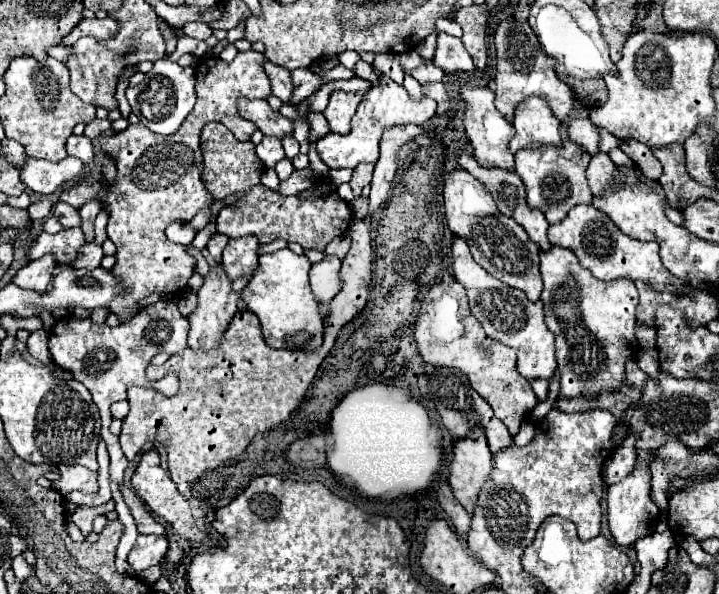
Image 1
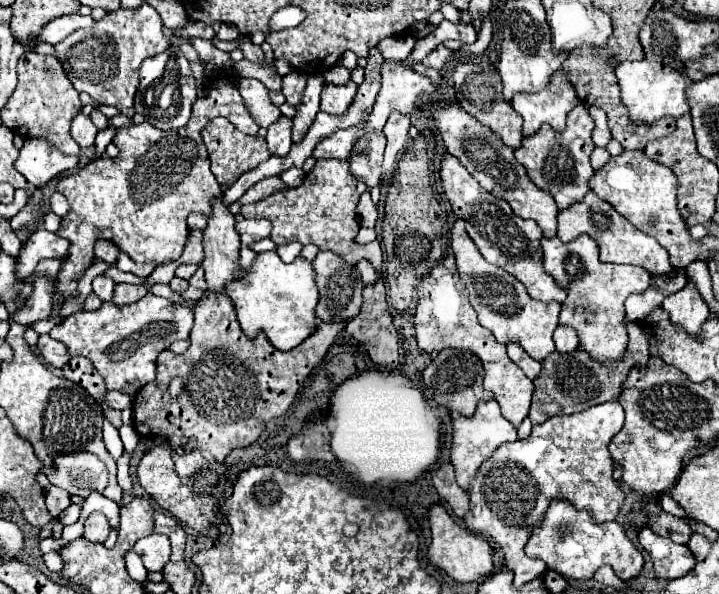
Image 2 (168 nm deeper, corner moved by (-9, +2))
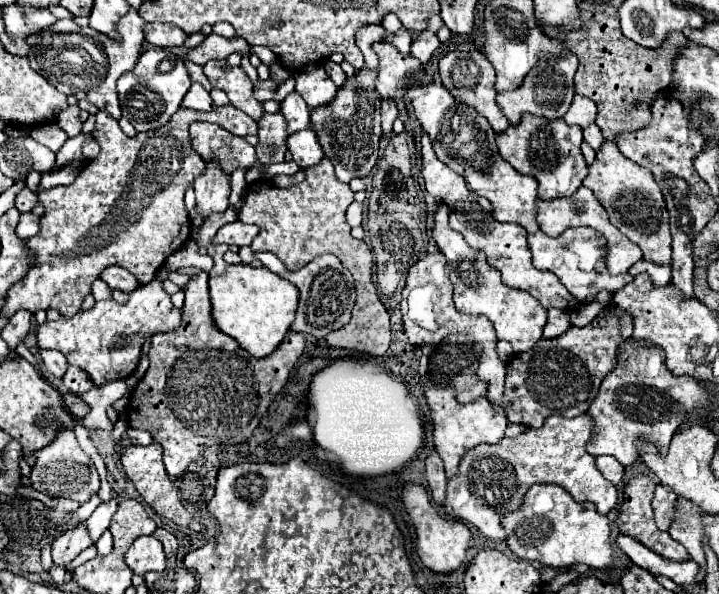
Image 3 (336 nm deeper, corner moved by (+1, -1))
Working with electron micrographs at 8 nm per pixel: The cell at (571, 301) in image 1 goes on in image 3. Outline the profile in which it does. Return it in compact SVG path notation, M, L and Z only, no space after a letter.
M572 227L566 229L560 237L548 237L546 233L534 233L528 235L528 245L532 249L532 261L540 271L552 271L560 283L580 301L580 303L592 303L594 295L602 289L616 293L618 289L626 287L632 281L630 273L624 275L610 275L606 269L606 239L596 231L588 227Z

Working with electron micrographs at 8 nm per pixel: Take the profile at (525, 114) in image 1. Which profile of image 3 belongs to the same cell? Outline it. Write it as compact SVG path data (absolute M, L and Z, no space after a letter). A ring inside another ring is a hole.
M538 53L538 65L534 65L534 69L530 69L530 73L524 77L522 85L514 91L498 93L496 103L512 125L516 121L520 121L522 113L544 115L548 119L564 117L572 103L572 97L574 97L576 67L578 67L578 59L572 53L566 53L564 57L554 57L552 53ZM550 61L554 61L554 63L550 63Z

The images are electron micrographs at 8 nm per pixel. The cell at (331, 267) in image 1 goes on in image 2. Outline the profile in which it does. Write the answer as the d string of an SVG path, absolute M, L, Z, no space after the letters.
M318 252L312 266L316 270L316 282L320 290L320 302L316 306L316 316L324 322L338 322L334 318L340 318L340 320L354 318L362 306L362 288L364 288L356 266L346 264L340 256L332 252Z

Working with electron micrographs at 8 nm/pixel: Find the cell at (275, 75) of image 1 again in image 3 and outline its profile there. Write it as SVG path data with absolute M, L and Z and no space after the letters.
M212 33L198 47L190 49L186 59L192 59L192 63L196 63L196 65L206 65L206 61L210 61L210 59L226 59L234 51L240 51L244 55L244 53L250 51L250 45L242 37L228 41L228 39Z

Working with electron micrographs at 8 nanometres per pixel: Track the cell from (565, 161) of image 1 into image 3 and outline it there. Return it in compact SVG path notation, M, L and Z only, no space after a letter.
M524 113L518 125L510 125L504 133L496 135L498 153L508 161L516 171L532 175L538 179L538 197L540 199L558 199L576 193L588 175L588 165L580 151L582 129L578 125L566 125L564 119L546 121L546 117L534 117Z

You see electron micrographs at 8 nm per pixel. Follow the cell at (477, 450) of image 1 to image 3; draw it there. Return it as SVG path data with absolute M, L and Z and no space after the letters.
M424 377L424 395L432 413L434 423L434 445L440 453L440 459L446 467L446 477L454 477L458 473L458 463L468 449L480 443L496 443L504 437L504 429L508 425L506 413L502 409L494 409L486 397L474 399L470 403L458 403L452 387L438 387L428 377Z

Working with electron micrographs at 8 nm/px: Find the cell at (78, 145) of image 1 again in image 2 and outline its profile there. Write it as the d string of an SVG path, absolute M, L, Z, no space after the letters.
M78 114L72 120L72 138L80 144L80 148L92 148L98 128L92 124L92 120L84 114Z

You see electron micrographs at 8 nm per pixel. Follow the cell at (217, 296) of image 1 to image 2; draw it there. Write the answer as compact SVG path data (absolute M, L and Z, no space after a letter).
M216 200L212 202L212 216L208 220L208 226L204 230L204 252L206 258L202 262L202 268L206 272L206 284L208 284L208 292L218 294L224 290L224 286L236 278L240 278L242 274L242 266L238 262L240 258L240 238L234 230L234 216L228 212L228 208Z

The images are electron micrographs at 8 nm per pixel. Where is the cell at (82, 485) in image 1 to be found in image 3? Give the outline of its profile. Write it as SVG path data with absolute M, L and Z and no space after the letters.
M60 429L58 437L50 445L46 445L46 449L40 449L34 455L36 455L36 463L30 473L32 489L46 493L50 497L74 499L78 503L86 503L90 499L90 495L98 491L98 487L100 487L98 471L96 471L94 463L90 461L90 457L80 449L72 429Z

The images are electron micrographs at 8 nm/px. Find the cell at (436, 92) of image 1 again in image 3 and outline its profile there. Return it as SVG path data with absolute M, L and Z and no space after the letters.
M404 26L393 35L392 44L404 55L410 53L411 43L411 34Z

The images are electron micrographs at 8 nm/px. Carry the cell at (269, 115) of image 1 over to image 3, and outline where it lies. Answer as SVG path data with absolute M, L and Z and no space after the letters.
M214 59L204 65L204 75L214 89L220 89L228 95L230 103L258 121L264 115L260 103L252 97L252 81L242 67L230 67L226 59Z

